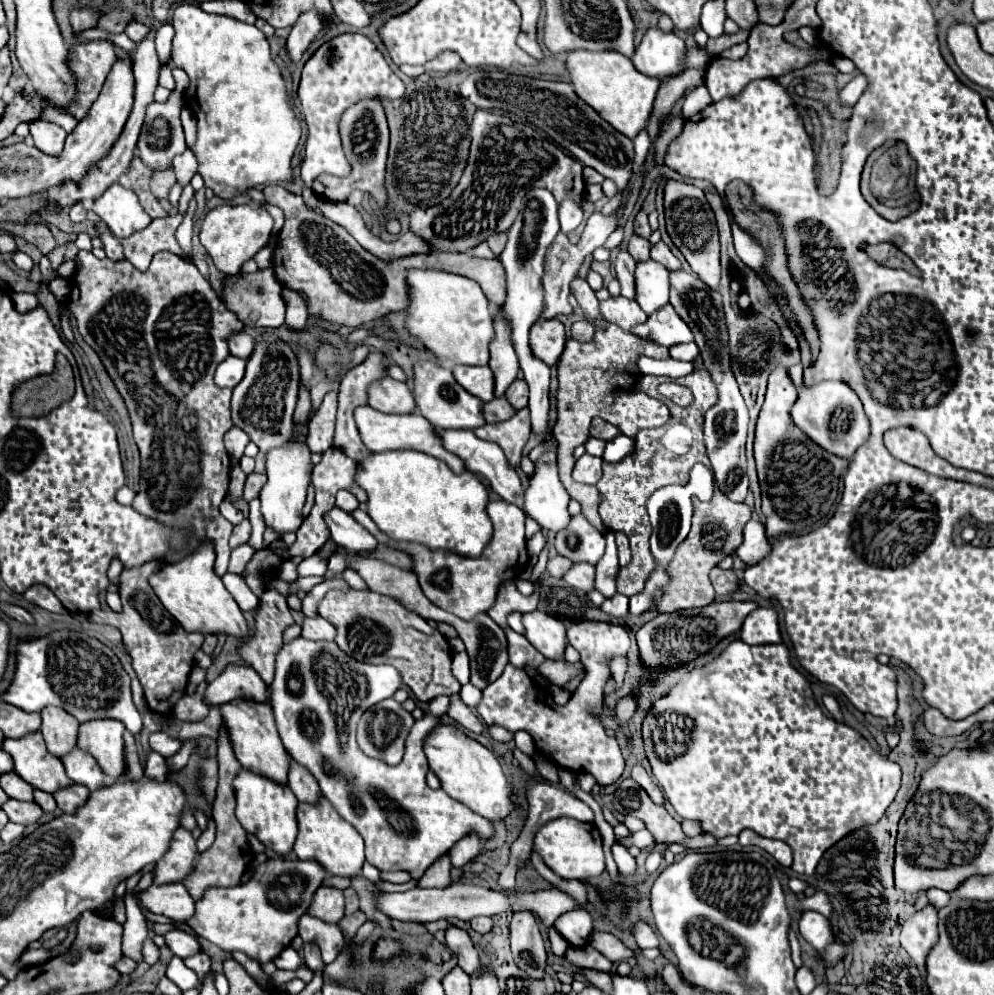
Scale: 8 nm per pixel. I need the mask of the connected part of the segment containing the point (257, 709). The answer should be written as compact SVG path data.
M232 700L220 706L220 714L222 714L222 722L228 732L228 738L230 738L230 744L238 762L246 770L258 772L274 782L286 784L286 768L290 764L290 756L278 736L270 704L258 704L250 700Z

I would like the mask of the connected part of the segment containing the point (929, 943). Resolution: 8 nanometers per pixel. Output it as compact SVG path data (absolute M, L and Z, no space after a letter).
M928 902L920 912L916 912L912 918L906 920L900 942L902 948L912 956L916 966L920 968L922 976L926 974L924 962L926 962L926 952L936 944L938 938L938 918L936 918L936 908Z

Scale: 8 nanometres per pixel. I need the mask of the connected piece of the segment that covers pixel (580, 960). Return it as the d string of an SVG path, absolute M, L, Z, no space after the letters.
M592 946L582 948L582 952L574 952L574 948L568 948L566 960L570 964L574 964L576 968L594 968L594 970L600 970L600 972L612 970L612 962L606 956L602 956L598 950L594 950Z

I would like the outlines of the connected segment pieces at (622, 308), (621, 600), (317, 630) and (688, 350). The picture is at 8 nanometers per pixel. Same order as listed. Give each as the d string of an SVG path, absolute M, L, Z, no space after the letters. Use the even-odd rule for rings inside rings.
M622 296L600 302L600 312L606 322L618 324L626 332L630 332L630 328L634 324L640 324L642 320L646 320L646 314L642 312L642 308L638 308L638 304L634 304L634 300L628 300Z
M614 594L612 598L606 598L604 604L600 606L602 612L610 614L610 616L626 616L628 614L628 598L622 594Z
M322 616L304 618L302 638L306 638L306 640L334 640L334 636L336 636L336 628Z
M694 342L690 344L678 344L670 348L670 356L679 361L692 362L698 356L698 346Z

